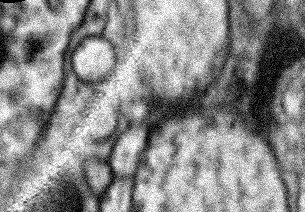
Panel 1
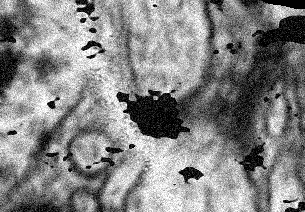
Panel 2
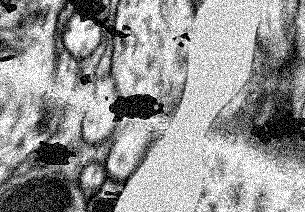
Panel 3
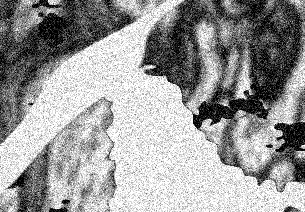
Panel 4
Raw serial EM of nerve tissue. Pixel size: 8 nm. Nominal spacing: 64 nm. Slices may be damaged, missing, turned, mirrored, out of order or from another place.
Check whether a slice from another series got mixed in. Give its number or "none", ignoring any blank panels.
4

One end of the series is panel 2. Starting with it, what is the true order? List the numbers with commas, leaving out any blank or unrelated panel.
2, 1, 3

